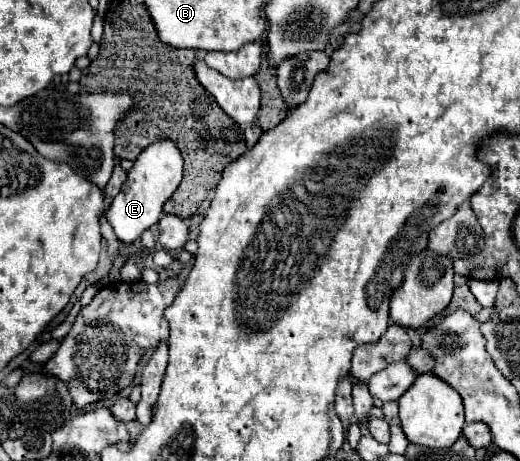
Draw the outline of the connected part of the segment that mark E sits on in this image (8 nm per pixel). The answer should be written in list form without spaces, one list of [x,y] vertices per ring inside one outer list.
[[[157,141],[149,145],[147,149],[141,151],[137,157],[133,169],[127,175],[127,181],[123,183],[121,193],[113,199],[109,211],[107,211],[107,221],[111,223],[117,239],[121,243],[135,243],[143,231],[153,227],[161,213],[165,201],[175,193],[183,179],[183,157],[181,151],[175,147],[173,141]]]

